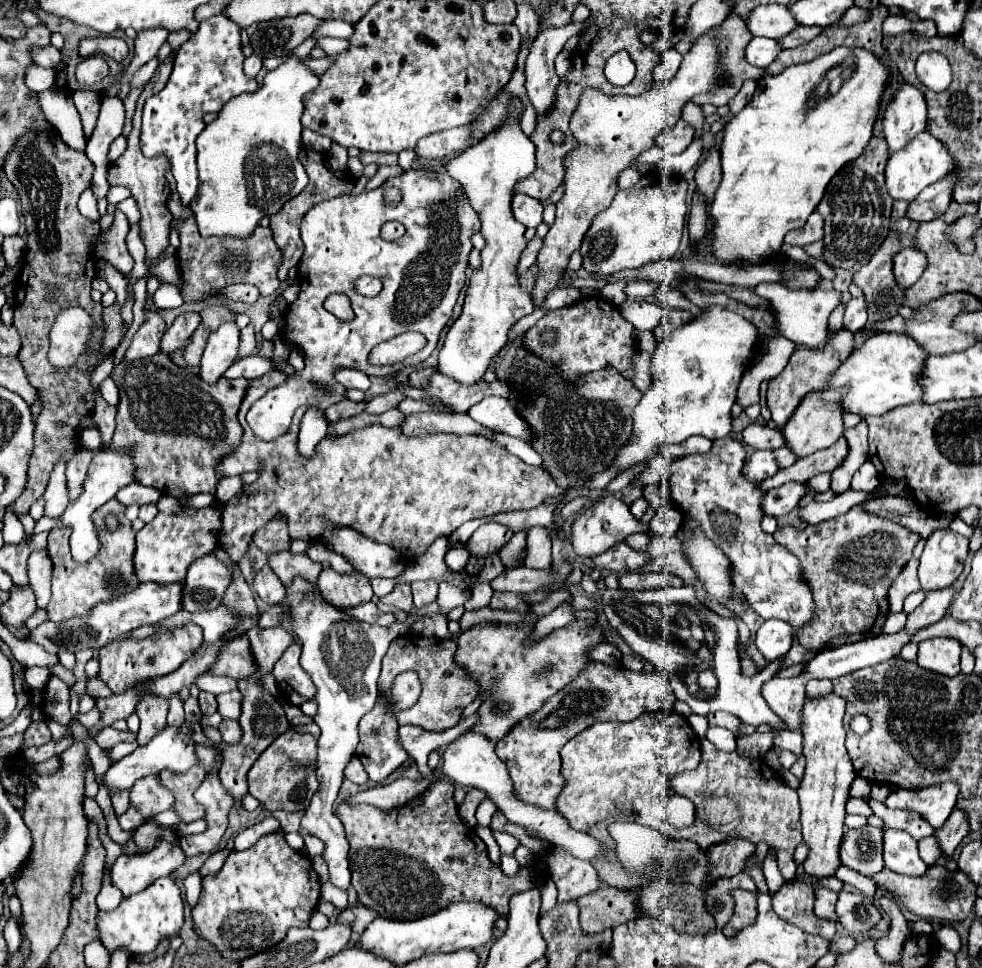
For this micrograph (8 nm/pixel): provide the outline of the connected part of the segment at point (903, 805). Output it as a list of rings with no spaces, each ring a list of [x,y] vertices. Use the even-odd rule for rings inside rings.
[[[941,783],[919,791],[891,791],[885,799],[889,809],[911,809],[927,817],[927,821],[939,829],[951,815],[959,795],[959,783]]]

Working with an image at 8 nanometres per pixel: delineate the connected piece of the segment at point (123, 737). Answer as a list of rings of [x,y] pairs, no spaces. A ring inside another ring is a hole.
[[[107,727],[107,729],[99,731],[99,735],[95,737],[95,741],[99,743],[101,749],[111,749],[113,745],[117,745],[117,743],[121,743],[121,741],[131,743],[131,741],[135,741],[135,739],[137,739],[135,733],[131,733],[131,731],[117,731],[117,729],[113,729],[113,727]]]

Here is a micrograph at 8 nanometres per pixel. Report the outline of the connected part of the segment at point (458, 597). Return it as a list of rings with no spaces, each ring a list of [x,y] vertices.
[[[439,585],[439,595],[437,595],[437,605],[439,611],[435,615],[439,617],[447,617],[447,613],[459,605],[463,605],[467,601],[467,595],[459,589],[455,589],[453,585]]]

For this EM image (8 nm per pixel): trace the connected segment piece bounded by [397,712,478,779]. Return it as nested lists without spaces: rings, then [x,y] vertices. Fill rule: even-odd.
[[[477,712],[472,716],[462,719],[451,729],[445,729],[445,731],[439,731],[439,733],[433,733],[433,731],[425,731],[421,727],[415,727],[415,725],[399,725],[397,727],[397,739],[399,743],[403,745],[405,751],[409,751],[409,757],[415,759],[417,767],[419,767],[419,773],[423,779],[431,777],[433,771],[427,767],[427,755],[431,751],[435,751],[437,747],[445,747],[449,741],[453,741],[461,731],[473,727],[478,720]]]

